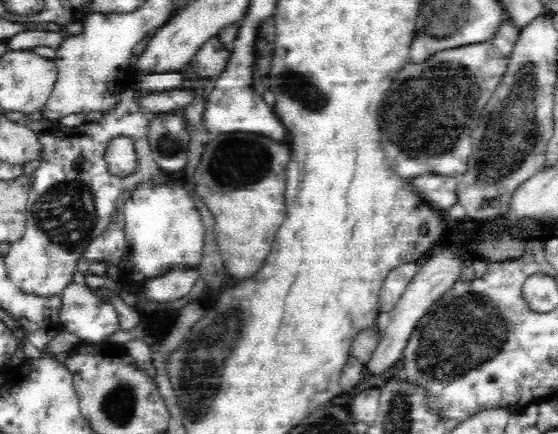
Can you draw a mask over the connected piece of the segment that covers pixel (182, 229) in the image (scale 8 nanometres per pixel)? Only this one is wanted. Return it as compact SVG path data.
M171 179L166 183L153 183L152 185L144 183L136 187L132 195L126 199L124 205L125 253L130 257L133 267L146 279L160 277L169 270L181 266L196 268L202 261L205 228L188 189L184 187L185 183L186 181L180 181L180 179Z

